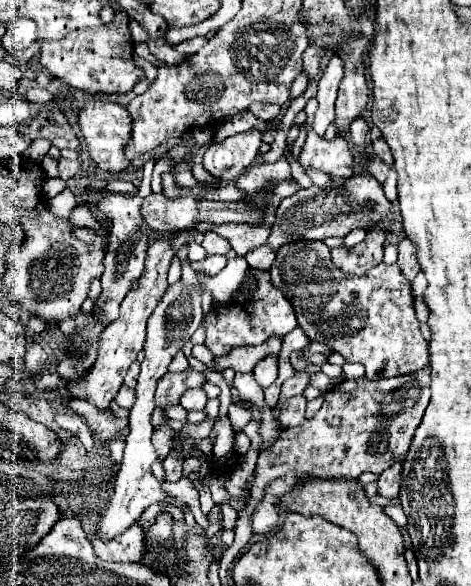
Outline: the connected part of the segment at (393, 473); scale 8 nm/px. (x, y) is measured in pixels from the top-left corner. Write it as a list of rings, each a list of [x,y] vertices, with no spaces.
[[[394,464],[392,468],[384,470],[378,480],[378,494],[384,498],[396,498],[400,490],[400,468],[402,464]]]

